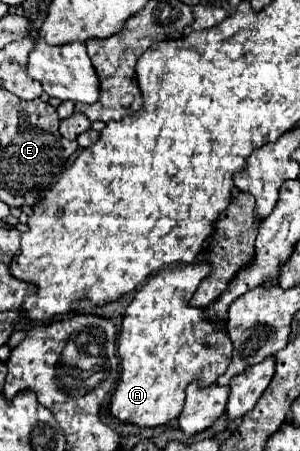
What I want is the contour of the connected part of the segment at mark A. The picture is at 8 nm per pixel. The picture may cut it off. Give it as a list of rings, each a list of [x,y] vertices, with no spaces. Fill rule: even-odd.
[[[207,263],[197,265],[181,265],[181,267],[165,267],[155,277],[151,277],[133,297],[127,307],[117,339],[117,353],[121,357],[121,379],[111,395],[107,413],[121,423],[131,423],[137,427],[161,427],[169,421],[177,419],[185,401],[185,387],[191,381],[197,385],[213,385],[221,373],[225,373],[231,357],[231,341],[223,327],[209,323],[203,317],[203,309],[191,307],[189,301],[197,291],[201,279],[209,275]]]

